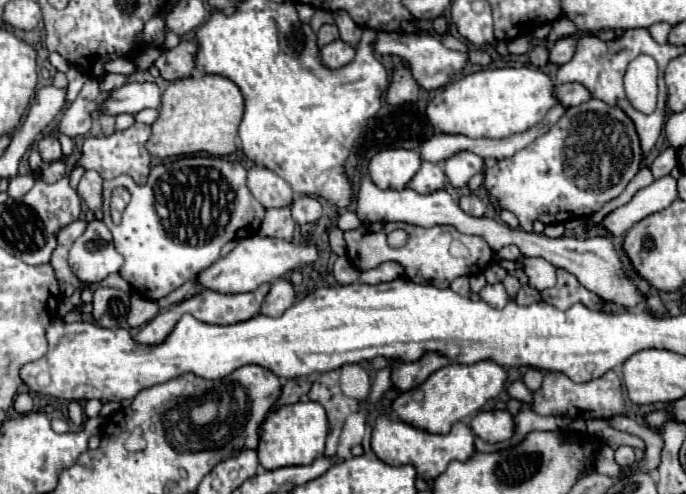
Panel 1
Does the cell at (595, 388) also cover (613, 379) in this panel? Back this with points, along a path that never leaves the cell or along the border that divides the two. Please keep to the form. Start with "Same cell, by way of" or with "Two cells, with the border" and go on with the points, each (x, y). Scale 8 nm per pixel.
Same cell, by way of (597, 382)

